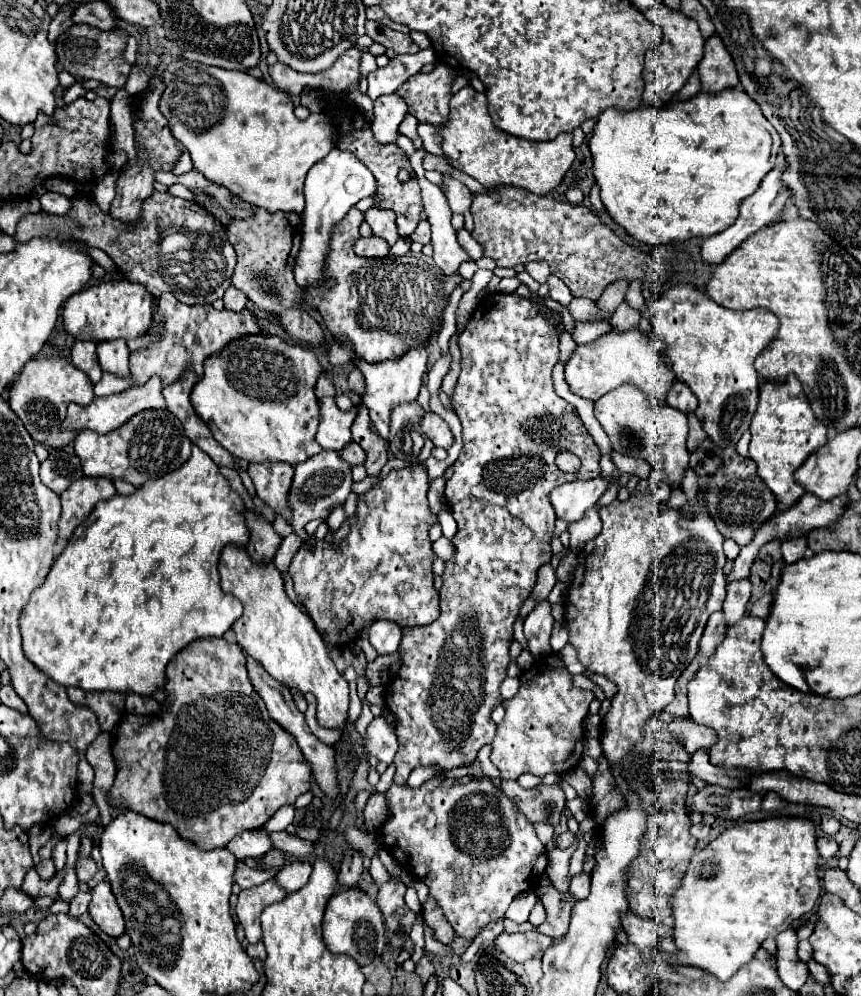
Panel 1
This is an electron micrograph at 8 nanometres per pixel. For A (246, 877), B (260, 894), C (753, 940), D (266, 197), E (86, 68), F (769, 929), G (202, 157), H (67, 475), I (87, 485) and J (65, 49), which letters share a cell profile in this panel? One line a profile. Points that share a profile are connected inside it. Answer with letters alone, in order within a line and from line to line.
A
B
C F
D G
E J
H
I

